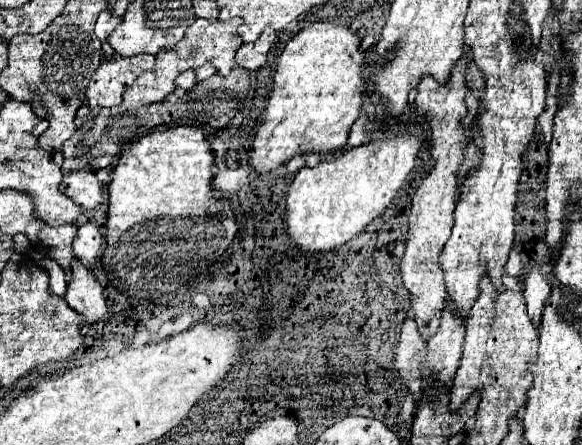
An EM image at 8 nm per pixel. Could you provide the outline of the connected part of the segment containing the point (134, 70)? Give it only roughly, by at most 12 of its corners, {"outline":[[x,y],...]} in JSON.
{"outline":[[153,55],[107,59],[91,75],[87,107],[115,107]]}

